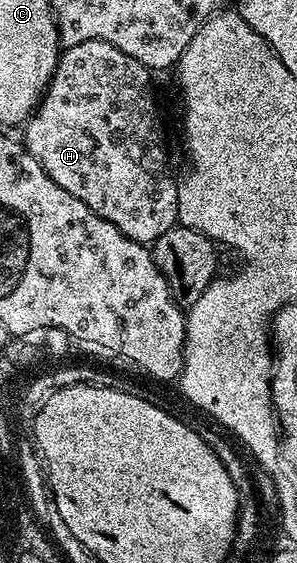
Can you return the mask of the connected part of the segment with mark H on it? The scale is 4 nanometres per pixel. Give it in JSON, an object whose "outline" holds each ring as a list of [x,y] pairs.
{"outline":[[[86,41],[66,46],[59,54],[55,73],[51,77],[50,83],[47,84],[47,90],[43,92],[34,113],[27,118],[21,129],[23,144],[41,163],[41,167],[47,172],[49,179],[53,179],[53,183],[57,183],[57,187],[69,191],[69,195],[73,195],[73,199],[81,199],[81,203],[85,203],[85,207],[89,207],[89,211],[93,211],[101,219],[113,223],[113,227],[117,227],[117,231],[121,231],[129,239],[139,241],[146,246],[150,246],[151,242],[156,241],[161,235],[165,235],[165,231],[174,227],[179,219],[179,186],[176,178],[171,178],[171,173],[167,170],[167,149],[163,146],[163,125],[159,122],[159,105],[155,102],[155,89],[151,86],[151,77],[153,77],[152,70],[144,67],[137,59],[125,55],[125,51],[113,47],[113,43]]]}

